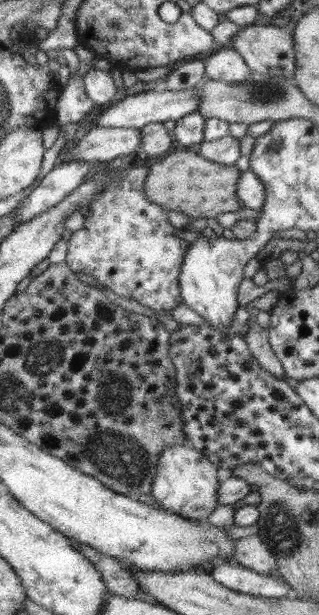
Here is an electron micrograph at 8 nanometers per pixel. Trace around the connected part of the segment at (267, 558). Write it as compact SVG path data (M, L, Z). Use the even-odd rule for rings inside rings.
M257 535L234 541L232 562L259 574L277 571L276 561Z

